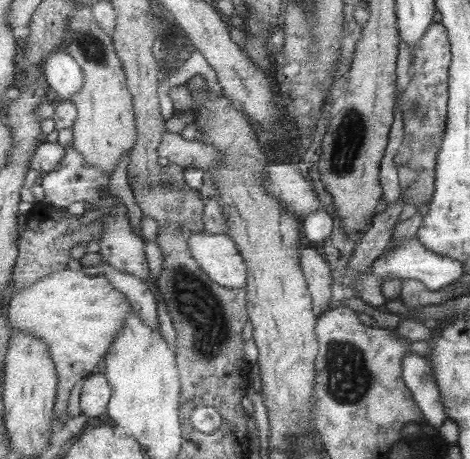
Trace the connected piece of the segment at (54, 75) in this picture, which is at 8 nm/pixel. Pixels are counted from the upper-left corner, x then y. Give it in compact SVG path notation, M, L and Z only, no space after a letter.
M60 49L48 57L43 72L49 85L64 101L70 100L79 89L82 89L84 72L65 49Z

